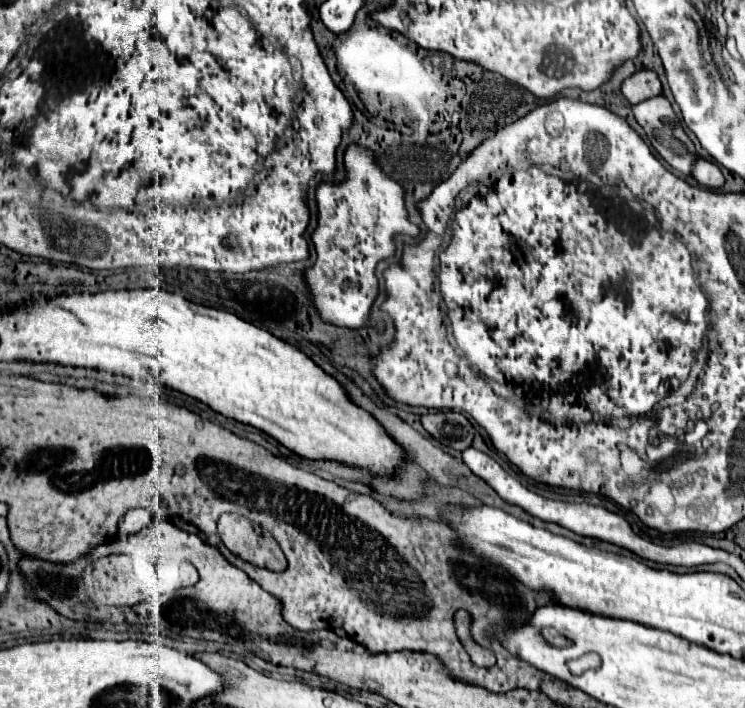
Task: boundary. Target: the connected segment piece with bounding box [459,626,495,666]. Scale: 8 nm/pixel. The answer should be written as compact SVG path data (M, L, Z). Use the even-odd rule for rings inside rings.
M459 626L459 640L461 640L463 648L467 650L467 654L469 654L471 662L473 662L475 666L485 666L485 662L487 662L489 666L495 664L495 656L493 656L493 652L483 650L481 646L477 646L477 644L473 642L473 638L471 638L471 636L469 636L461 626Z

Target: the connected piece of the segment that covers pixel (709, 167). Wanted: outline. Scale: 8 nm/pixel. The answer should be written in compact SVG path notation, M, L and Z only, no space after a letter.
M703 158L695 160L691 176L701 186L705 186L705 188L719 188L719 186L723 186L723 174L721 174L721 170L715 164L711 164L711 162L703 160Z

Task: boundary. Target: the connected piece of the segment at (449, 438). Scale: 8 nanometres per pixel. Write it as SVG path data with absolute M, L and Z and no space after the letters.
M457 412L427 414L427 416L421 416L421 424L439 444L449 446L453 450L469 448L475 436L475 428L467 420L467 416Z

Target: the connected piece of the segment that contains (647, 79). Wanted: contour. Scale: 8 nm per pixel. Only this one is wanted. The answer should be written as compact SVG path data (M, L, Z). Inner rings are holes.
M637 70L629 78L623 80L621 92L631 104L637 104L637 102L643 102L647 98L659 96L661 82L653 70Z

